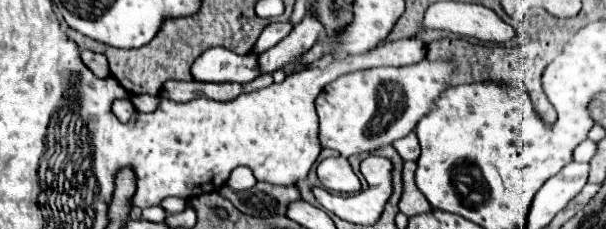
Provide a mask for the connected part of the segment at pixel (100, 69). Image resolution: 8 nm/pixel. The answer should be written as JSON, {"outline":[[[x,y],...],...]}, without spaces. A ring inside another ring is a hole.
{"outline":[[[84,49],[82,51],[82,61],[86,63],[86,67],[96,75],[96,77],[108,77],[110,75],[110,71],[108,71],[108,61],[106,61],[106,57],[104,55],[100,55],[100,53],[94,53],[94,51],[88,51],[88,49]]]}

